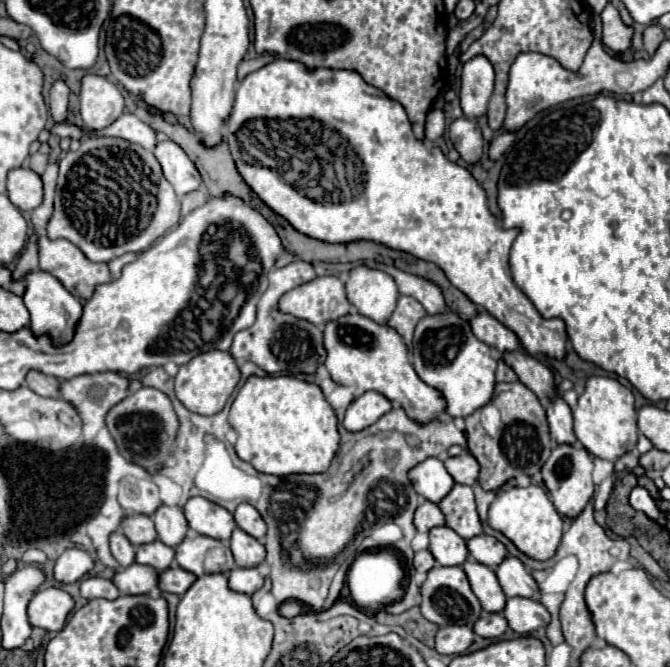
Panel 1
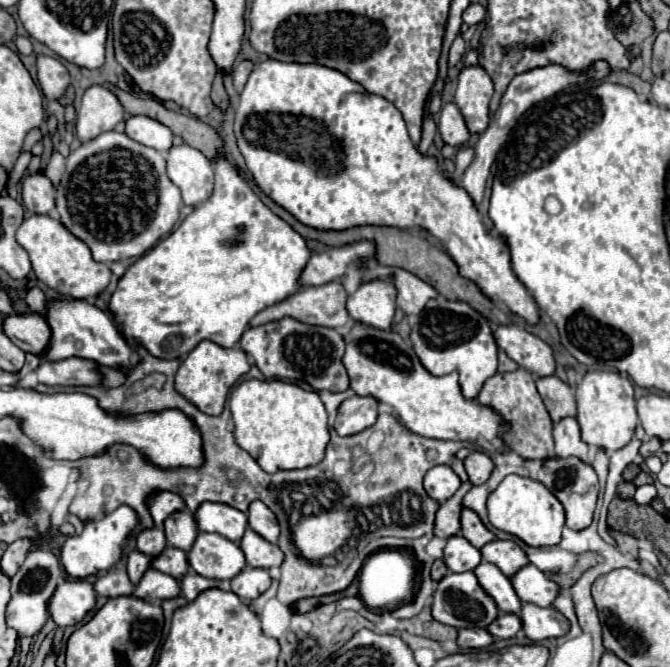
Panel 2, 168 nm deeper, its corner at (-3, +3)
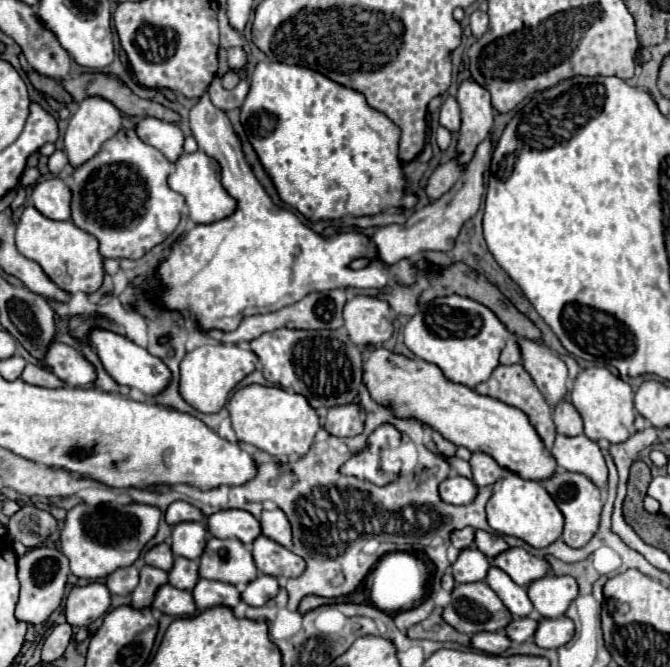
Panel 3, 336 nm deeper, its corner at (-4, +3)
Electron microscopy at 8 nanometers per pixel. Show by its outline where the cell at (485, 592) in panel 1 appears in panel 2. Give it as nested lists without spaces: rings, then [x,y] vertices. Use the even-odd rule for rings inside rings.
[[[480,562],[480,566],[476,566],[474,570],[480,586],[496,600],[498,608],[502,612],[512,612],[512,614],[520,614],[520,598],[512,588],[510,578],[506,578],[494,564],[490,562]]]

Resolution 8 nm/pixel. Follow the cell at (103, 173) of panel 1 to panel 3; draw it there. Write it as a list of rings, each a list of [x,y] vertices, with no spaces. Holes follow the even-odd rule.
[[[119,130],[91,160],[73,170],[69,178],[71,222],[99,240],[103,258],[141,258],[179,224],[185,200],[167,184],[171,168],[173,162],[141,142],[135,130]]]

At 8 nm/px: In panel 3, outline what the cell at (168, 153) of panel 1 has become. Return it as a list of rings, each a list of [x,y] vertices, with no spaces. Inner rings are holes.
[[[203,150],[179,156],[179,160],[173,164],[173,172],[169,174],[169,186],[185,198],[189,206],[189,218],[195,224],[209,224],[209,222],[221,220],[233,214],[235,210],[233,198],[229,198],[229,194],[225,194],[225,190],[221,188],[221,176],[219,176],[217,162],[209,158]]]

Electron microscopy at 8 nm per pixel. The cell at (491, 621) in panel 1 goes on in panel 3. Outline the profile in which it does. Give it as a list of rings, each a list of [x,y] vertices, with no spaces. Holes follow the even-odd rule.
[[[525,616],[525,618],[513,618],[513,620],[507,624],[505,634],[507,634],[513,642],[525,642],[525,640],[529,640],[529,638],[533,636],[535,628],[537,628],[537,622],[535,622],[533,618],[529,618],[529,616]]]

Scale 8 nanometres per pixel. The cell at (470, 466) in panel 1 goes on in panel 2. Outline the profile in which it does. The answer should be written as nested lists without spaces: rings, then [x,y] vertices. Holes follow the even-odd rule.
[[[480,450],[470,452],[470,456],[464,460],[464,466],[472,484],[484,484],[494,470],[492,458]]]

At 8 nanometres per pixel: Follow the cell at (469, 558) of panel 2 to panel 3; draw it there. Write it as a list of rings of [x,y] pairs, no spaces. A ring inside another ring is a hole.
[[[475,546],[461,550],[457,560],[451,564],[453,578],[459,584],[461,582],[479,582],[479,580],[485,580],[489,566],[491,566],[489,558],[485,554],[481,554]]]

